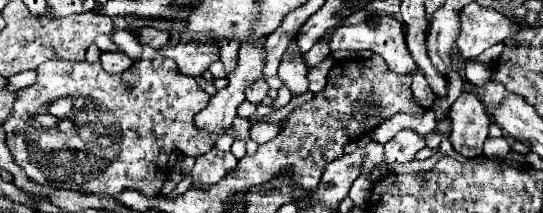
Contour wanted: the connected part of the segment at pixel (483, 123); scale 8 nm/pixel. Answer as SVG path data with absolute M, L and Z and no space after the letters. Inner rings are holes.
M473 93L459 95L459 99L451 105L449 121L449 141L453 149L469 159L483 155L483 143L489 133L491 117L479 97Z

